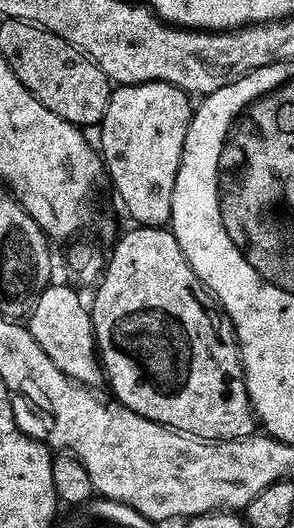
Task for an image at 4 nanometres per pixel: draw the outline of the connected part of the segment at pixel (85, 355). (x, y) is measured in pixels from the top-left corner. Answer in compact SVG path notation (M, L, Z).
M53 282L42 292L32 314L27 316L26 326L34 341L42 345L42 353L46 353L46 357L50 357L50 361L54 361L54 365L58 365L58 369L66 373L66 377L76 383L96 385L96 382L101 382L102 368L96 354L92 313L85 300L84 303L80 300L80 291L75 286L64 283Z

